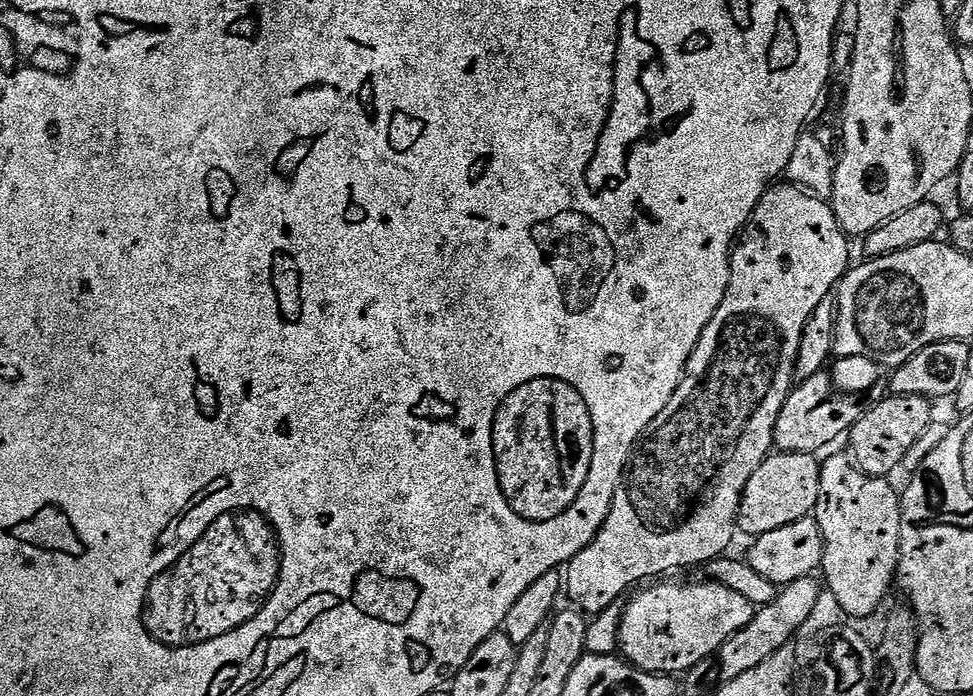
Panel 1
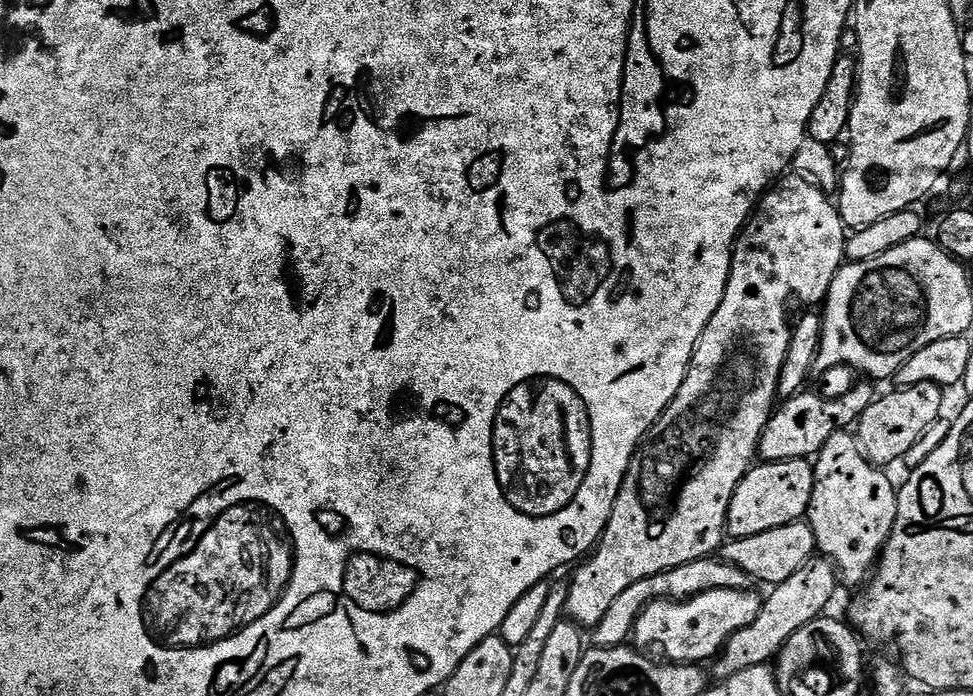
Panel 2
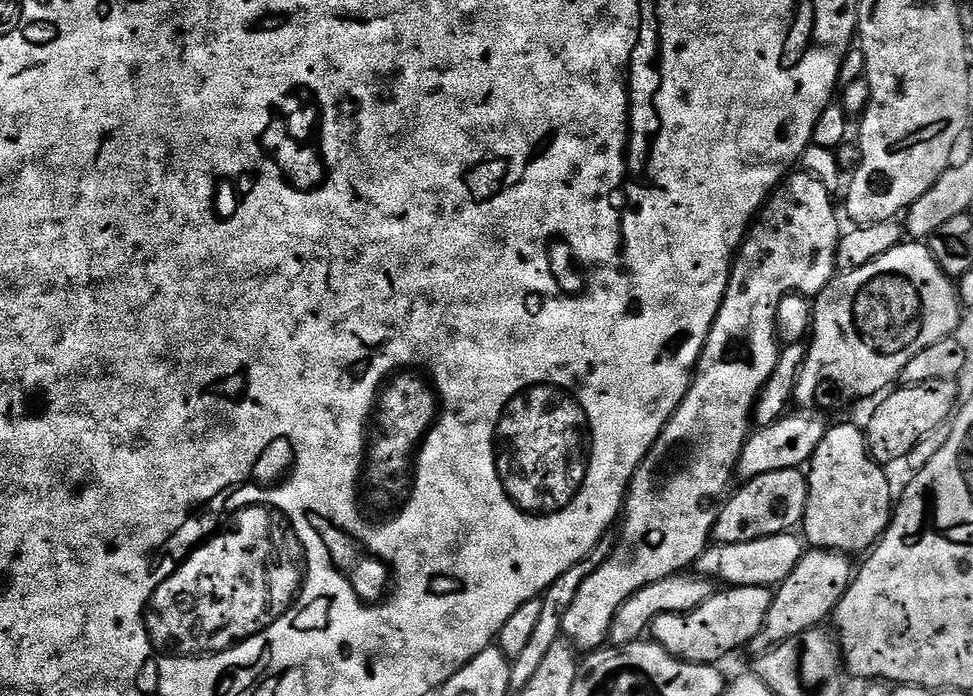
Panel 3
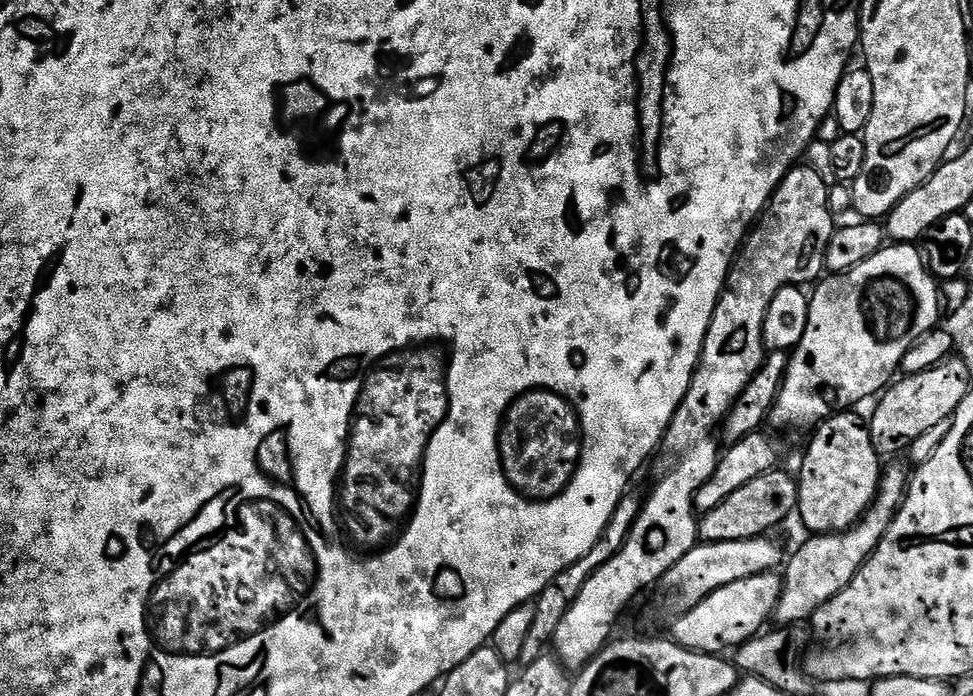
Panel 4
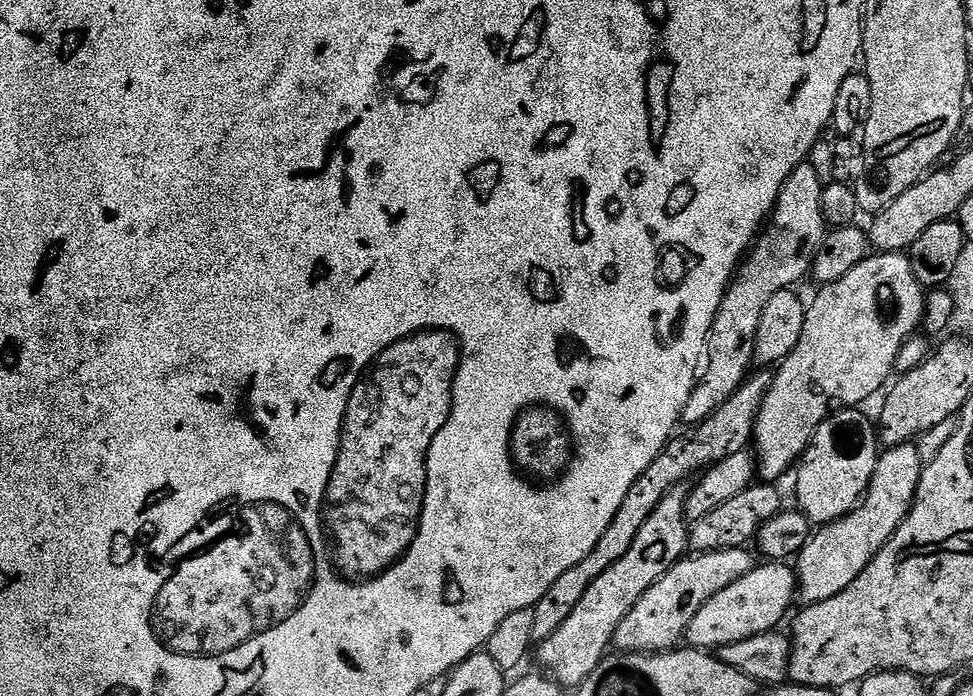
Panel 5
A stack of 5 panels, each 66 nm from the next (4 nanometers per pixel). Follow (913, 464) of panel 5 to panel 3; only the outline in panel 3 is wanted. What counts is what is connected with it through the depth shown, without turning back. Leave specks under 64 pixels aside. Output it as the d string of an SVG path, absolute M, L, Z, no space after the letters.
M826 547L805 551L791 574L775 589L772 605L764 619L764 628L751 640L750 648L754 650L753 653L759 654L765 648L780 644L807 628L817 627L827 616L829 619L836 603L844 597L844 591L852 582L854 564L848 560L851 559L844 552Z

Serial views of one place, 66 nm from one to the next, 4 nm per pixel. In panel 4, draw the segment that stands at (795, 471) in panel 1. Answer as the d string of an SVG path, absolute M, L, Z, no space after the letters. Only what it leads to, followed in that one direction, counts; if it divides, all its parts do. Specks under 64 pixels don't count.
M773 470L754 478L754 482L746 482L746 486L734 490L722 506L714 506L714 510L703 513L698 520L699 539L706 544L749 540L771 533L771 528L778 527L788 515L793 515L796 512L797 481L780 471Z

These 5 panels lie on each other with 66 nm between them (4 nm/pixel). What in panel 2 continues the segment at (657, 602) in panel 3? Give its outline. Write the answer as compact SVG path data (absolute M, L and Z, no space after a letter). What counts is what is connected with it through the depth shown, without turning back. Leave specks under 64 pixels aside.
M705 558L686 562L682 566L674 566L665 572L654 574L650 578L642 578L642 582L634 582L634 586L626 586L614 603L606 609L602 622L591 629L590 640L598 648L623 648L633 639L636 630L636 620L642 614L647 604L655 600L688 600L698 594L706 594L710 590L742 590L749 591L754 581L746 570L728 563L723 558Z

